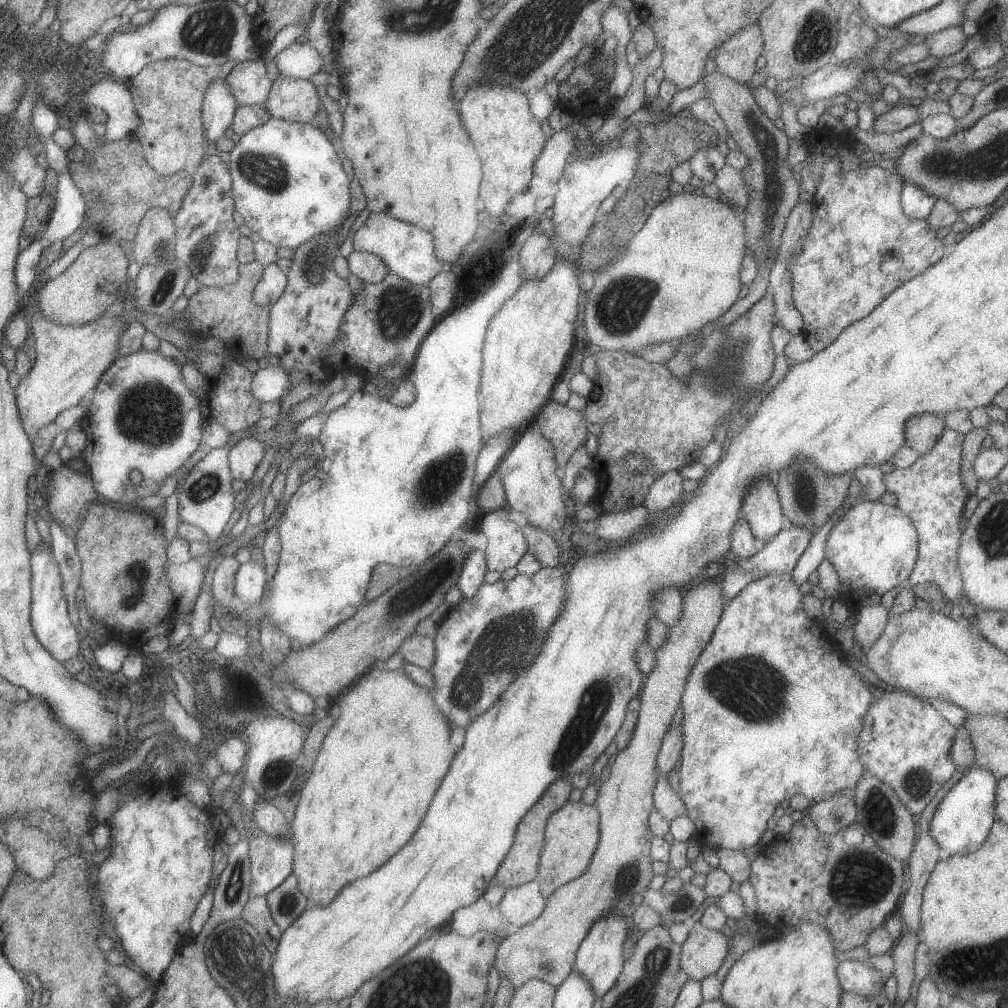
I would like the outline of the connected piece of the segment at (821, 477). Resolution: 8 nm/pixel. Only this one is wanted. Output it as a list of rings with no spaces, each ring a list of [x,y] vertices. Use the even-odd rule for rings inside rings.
[[[800,455],[775,475],[774,483],[784,516],[794,525],[818,530],[828,520],[828,516],[841,507],[853,474],[852,471],[833,475],[825,473],[812,459]]]

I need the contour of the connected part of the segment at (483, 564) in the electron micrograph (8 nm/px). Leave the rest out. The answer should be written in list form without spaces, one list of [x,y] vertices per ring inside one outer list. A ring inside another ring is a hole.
[[[472,549],[465,558],[457,582],[464,597],[474,596],[478,592],[480,585],[485,583],[488,570],[485,550]]]

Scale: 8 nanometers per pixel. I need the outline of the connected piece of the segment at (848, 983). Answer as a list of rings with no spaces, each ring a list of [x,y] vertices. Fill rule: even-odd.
[[[844,961],[838,964],[837,975],[844,991],[860,995],[875,995],[885,984],[881,972],[876,971],[866,961]]]

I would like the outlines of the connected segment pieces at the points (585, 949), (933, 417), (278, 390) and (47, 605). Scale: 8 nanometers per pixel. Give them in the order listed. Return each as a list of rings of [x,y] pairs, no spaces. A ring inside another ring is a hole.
[[[614,908],[596,920],[577,950],[574,971],[582,973],[582,976],[590,981],[597,998],[603,997],[616,984],[616,980],[623,971],[623,964],[627,957],[624,954],[624,943],[628,936],[626,922],[627,918],[622,913],[616,913]]]
[[[924,413],[911,416],[904,424],[905,444],[923,455],[933,447],[944,427],[946,426],[941,414]]]
[[[272,361],[265,369],[258,369],[254,372],[253,381],[251,382],[252,394],[261,403],[271,403],[280,401],[289,387],[289,374],[279,365],[279,362]]]
[[[41,541],[40,547],[32,554],[32,590],[33,598],[31,604],[31,620],[34,624],[35,635],[43,643],[56,660],[62,664],[67,660],[78,658],[80,652],[80,640],[76,627],[72,626],[70,616],[68,616],[68,604],[66,604],[66,594],[62,588],[62,578],[58,572],[58,563],[54,559],[52,546],[48,547]]]

